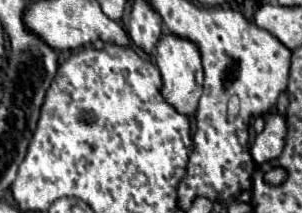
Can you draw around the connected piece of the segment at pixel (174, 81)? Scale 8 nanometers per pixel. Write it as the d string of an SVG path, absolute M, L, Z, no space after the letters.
M164 33L160 37L160 41L156 43L156 63L158 69L162 73L162 93L166 97L166 101L176 107L176 111L184 113L184 115L192 115L198 107L200 95L202 95L202 61L200 61L200 53L194 41L172 35L172 33Z

